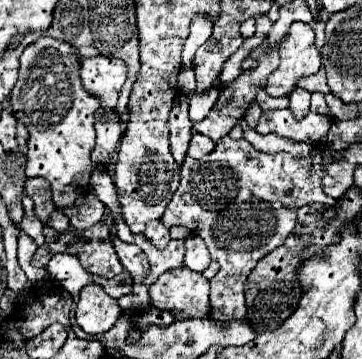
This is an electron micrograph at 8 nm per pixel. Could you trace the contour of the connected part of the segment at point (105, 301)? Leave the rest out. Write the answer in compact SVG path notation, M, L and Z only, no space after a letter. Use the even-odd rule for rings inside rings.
M83 287L76 305L76 324L87 333L104 333L117 322L122 310L117 300L103 293L103 287Z

